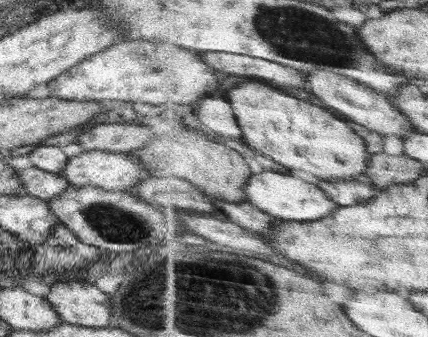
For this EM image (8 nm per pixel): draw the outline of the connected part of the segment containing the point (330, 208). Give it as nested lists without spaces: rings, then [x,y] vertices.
[[[266,171],[255,174],[250,183],[246,185],[246,192],[250,194],[248,201],[263,211],[275,215],[283,220],[308,222],[322,220],[331,216],[342,207],[322,188],[322,186],[308,183],[291,174],[277,171]]]

